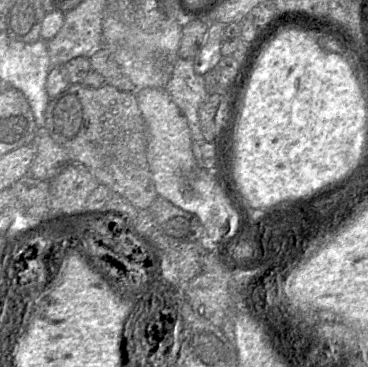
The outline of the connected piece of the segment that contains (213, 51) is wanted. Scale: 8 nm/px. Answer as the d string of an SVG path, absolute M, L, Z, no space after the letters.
M209 22L205 42L193 60L194 71L199 76L204 76L211 71L222 59L222 34L227 25L220 22Z

